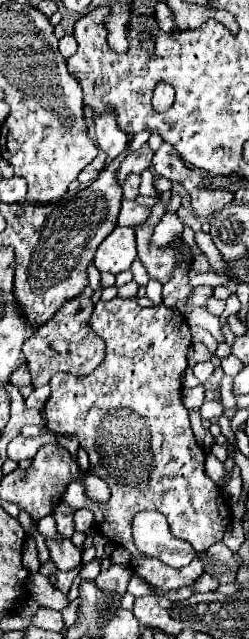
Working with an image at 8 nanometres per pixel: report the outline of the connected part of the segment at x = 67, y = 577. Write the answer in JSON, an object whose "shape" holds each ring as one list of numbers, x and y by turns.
{"shape":[[81,565,72,569,70,572,54,572,53,574,56,576,57,581,55,587,60,590,62,593,67,595,69,592,73,579,79,574,81,569]]}

